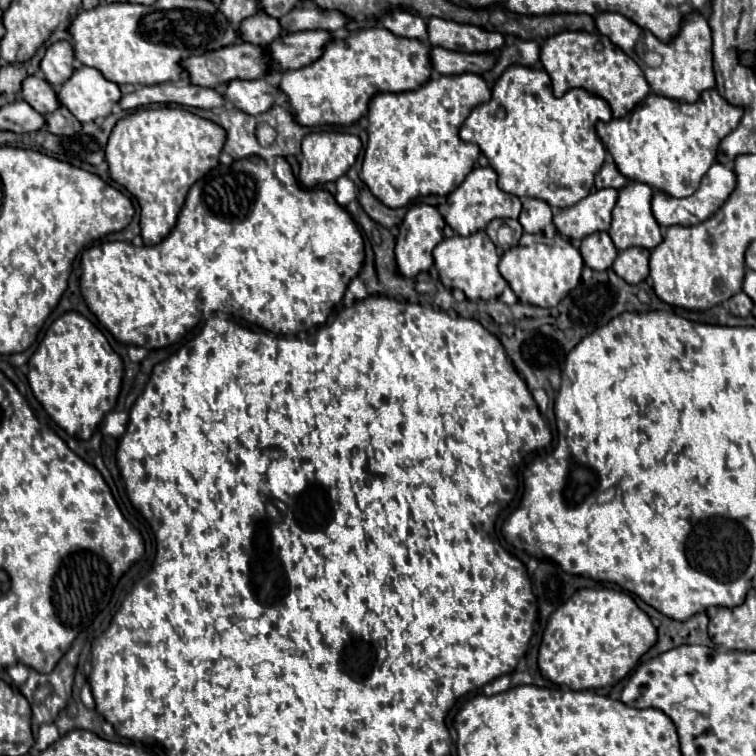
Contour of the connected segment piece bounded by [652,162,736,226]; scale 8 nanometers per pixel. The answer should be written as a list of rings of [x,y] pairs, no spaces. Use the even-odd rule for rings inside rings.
[[[714,162],[710,166],[710,170],[704,174],[704,178],[700,182],[700,188],[692,196],[688,196],[688,198],[670,198],[668,194],[654,192],[652,212],[654,212],[656,220],[658,220],[658,224],[662,224],[662,226],[674,226],[674,224],[694,226],[694,224],[700,224],[704,220],[708,220],[726,202],[726,198],[732,194],[734,188],[736,188],[734,170],[724,166],[724,164],[720,164],[720,162]]]

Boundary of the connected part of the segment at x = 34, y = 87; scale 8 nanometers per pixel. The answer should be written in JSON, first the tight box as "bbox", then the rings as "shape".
{"bbox":[22,76,62,116],"shape":[[[30,76],[24,80],[24,88],[22,88],[24,100],[34,106],[34,110],[38,110],[40,114],[48,116],[54,110],[58,110],[62,104],[58,100],[58,94],[54,92],[52,84],[48,84],[44,78],[40,76]]]}

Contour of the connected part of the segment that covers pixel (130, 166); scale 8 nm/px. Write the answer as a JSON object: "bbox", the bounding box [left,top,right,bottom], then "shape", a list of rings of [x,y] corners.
{"bbox":[106,108,226,244],"shape":[[[182,108],[138,110],[136,114],[130,114],[116,122],[106,144],[106,162],[112,180],[124,186],[140,204],[140,236],[144,244],[158,244],[174,228],[190,186],[220,164],[218,156],[222,152],[224,142],[226,132],[218,124],[204,120]]]}

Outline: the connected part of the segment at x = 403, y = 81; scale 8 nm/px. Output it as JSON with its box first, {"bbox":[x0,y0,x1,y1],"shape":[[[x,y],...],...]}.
{"bbox":[280,28,430,126],"shape":[[[366,28],[348,38],[332,40],[324,54],[310,66],[284,72],[280,90],[288,96],[298,124],[350,126],[366,116],[368,104],[376,94],[418,90],[430,76],[430,48],[422,40],[398,38],[386,28]]]}

